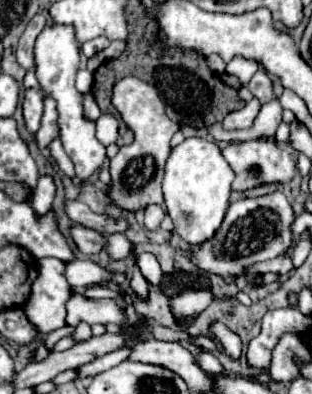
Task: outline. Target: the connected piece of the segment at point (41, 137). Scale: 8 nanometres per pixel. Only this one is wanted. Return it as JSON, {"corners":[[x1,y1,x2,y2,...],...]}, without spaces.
{"corners":[[47,97,47,99,45,99,45,113,43,113,43,119,41,119,41,127,39,127,39,131,35,133,35,141,37,141,37,147,39,147,39,149,47,147,47,143,49,143,53,137,57,137,55,119,57,119,55,101]]}

